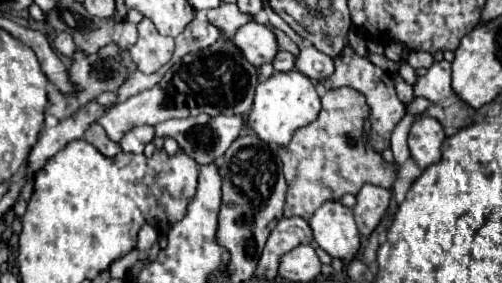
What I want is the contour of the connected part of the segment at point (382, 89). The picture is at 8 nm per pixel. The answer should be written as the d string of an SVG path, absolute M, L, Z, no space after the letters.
M345 46L343 54L339 58L335 58L335 72L327 80L323 80L323 86L325 88L349 86L349 88L353 88L365 96L367 106L369 106L369 120L371 120L371 144L377 152L383 152L389 146L389 138L391 138L393 128L397 126L397 122L407 112L405 104L397 98L393 78L385 70L377 68L373 62L357 56L349 46Z

